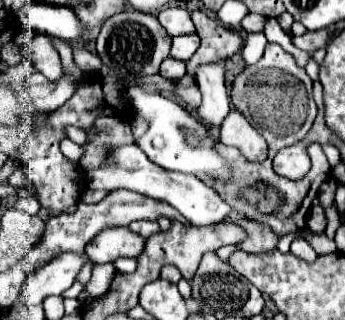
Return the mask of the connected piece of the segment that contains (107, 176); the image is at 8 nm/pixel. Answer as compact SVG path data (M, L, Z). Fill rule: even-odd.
M119 145L111 147L107 151L107 163L101 165L99 169L87 171L85 173L87 187L89 189L105 189L105 191L115 191L115 189L131 189L137 193L143 193L153 199L167 201L171 207L175 207L187 221L193 225L215 225L221 219L225 219L231 213L231 207L219 197L217 191L207 187L201 179L193 175L181 175L175 171L165 171L163 167L157 167L149 157L139 149L139 145Z

